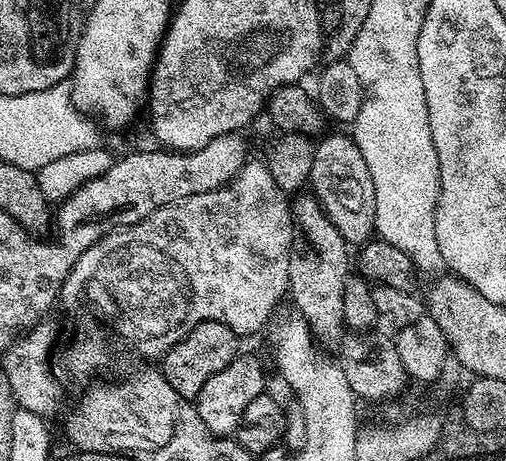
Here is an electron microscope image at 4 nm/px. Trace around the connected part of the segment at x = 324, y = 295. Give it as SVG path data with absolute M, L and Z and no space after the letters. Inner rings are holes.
M296 193L290 203L293 240L289 248L289 298L295 301L294 309L307 321L316 343L323 348L335 348L345 337L345 284L349 277L347 269L350 266L352 269L353 258L347 255L347 242L341 232L333 228L329 216L325 216L314 194Z

